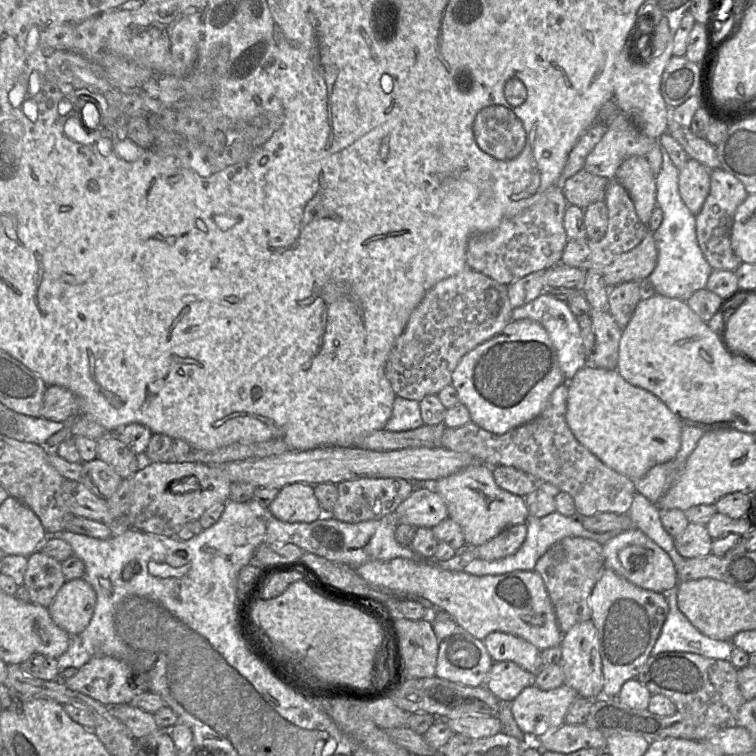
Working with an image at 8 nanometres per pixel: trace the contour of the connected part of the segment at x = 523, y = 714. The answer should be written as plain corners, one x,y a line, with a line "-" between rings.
532,684
511,702
511,712
523,733
529,736
541,737
564,724
565,714
577,697
579,697
577,691
566,684
552,690
541,690
535,684

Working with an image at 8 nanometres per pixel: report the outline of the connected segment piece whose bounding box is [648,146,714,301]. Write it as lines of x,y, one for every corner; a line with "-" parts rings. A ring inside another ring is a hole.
660,146
662,166
656,176
656,204
663,211
660,227
653,232
657,246
657,264
648,277
648,286
658,295
687,301
706,284
712,270
704,257
696,236
696,217
680,197
678,188
679,170
672,163
666,149

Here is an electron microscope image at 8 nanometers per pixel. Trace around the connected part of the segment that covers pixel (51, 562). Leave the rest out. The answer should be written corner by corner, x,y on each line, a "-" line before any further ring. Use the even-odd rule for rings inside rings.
36,551
28,556
23,585
28,590
31,603
47,608
65,582
61,562
47,556
41,551

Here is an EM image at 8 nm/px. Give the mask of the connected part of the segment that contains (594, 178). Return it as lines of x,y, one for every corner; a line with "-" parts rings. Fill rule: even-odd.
583,168
562,184
562,190
569,205
584,210
592,203
605,201
608,181
606,177
592,174

